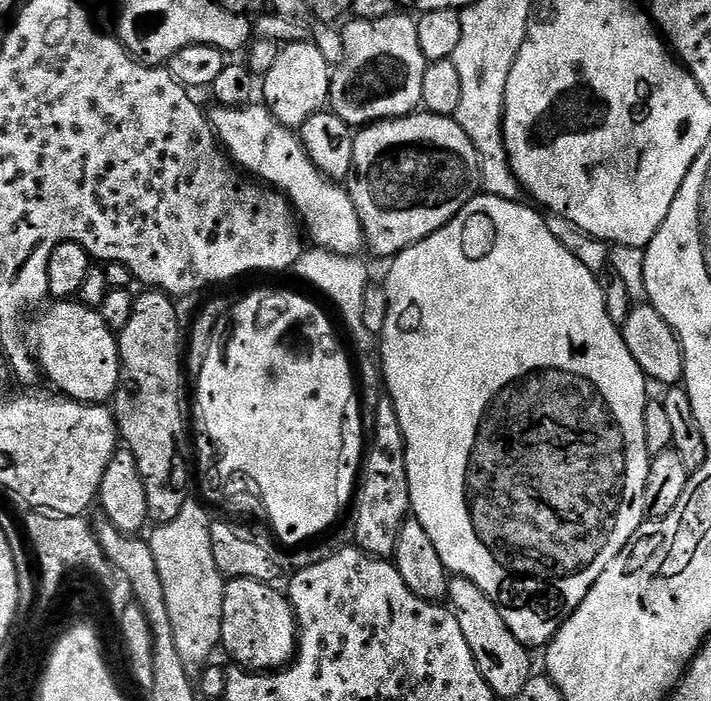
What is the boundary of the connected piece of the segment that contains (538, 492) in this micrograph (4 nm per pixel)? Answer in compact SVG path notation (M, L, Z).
M487 194L473 196L472 201L446 226L442 226L422 242L410 246L405 252L400 252L391 261L391 264L392 269L388 272L388 284L386 283L388 294L386 326L378 333L378 348L380 344L378 363L382 369L383 387L386 389L387 399L392 400L394 410L398 410L398 422L402 422L402 434L406 438L406 446L408 447L406 450L406 478L410 486L411 515L420 523L422 530L426 530L426 534L430 534L430 542L434 542L434 550L438 550L438 558L442 558L449 573L452 576L461 576L474 582L474 586L478 586L478 590L482 590L482 594L491 598L494 606L498 606L498 610L502 614L502 622L506 622L506 626L510 626L510 634L514 634L514 638L518 638L518 642L522 642L532 650L540 647L543 649L552 643L556 631L567 622L568 618L574 614L576 607L584 601L586 594L594 586L594 582L598 582L602 570L606 570L606 566L610 566L610 562L614 562L614 558L618 558L618 554L625 551L631 544L633 534L638 531L646 519L644 495L646 494L648 471L652 462L646 446L646 418L644 415L650 399L650 393L648 393L650 381L638 366L638 362L634 362L634 354L630 354L630 346L626 346L621 325L615 324L610 318L606 288L603 283L600 285L596 281L599 280L597 273L586 270L586 266L582 266L582 262L578 262L578 258L574 258L574 254L570 254L570 250L566 250L566 246L562 246L558 242L558 238L554 238L554 234L550 234L547 219L543 215L540 217L538 213L531 212L524 205L524 202L503 200Z

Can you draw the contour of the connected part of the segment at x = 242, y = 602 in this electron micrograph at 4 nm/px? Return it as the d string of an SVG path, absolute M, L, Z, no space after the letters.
M228 580L222 598L223 651L233 656L239 667L253 673L279 670L292 663L298 647L296 611L287 595L272 584L257 580Z

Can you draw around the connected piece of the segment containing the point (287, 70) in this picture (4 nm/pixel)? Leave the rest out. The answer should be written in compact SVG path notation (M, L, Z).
M308 40L297 44L285 44L281 47L278 59L273 68L262 78L262 104L267 108L270 115L285 128L298 130L316 112L325 111L328 104L328 95L332 85L333 67L326 62L325 55L318 50L318 46Z

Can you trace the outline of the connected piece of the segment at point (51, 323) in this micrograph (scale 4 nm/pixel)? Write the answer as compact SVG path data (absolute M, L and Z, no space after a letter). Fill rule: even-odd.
M56 302L51 305L53 308L45 307L40 317L36 320L36 325L30 328L30 343L34 349L34 355L40 365L40 371L53 384L57 393L63 394L70 400L81 400L83 404L103 404L107 405L116 395L116 387L120 385L120 345L117 333L111 332L106 326L106 322L100 317L99 311L88 308L79 302Z

